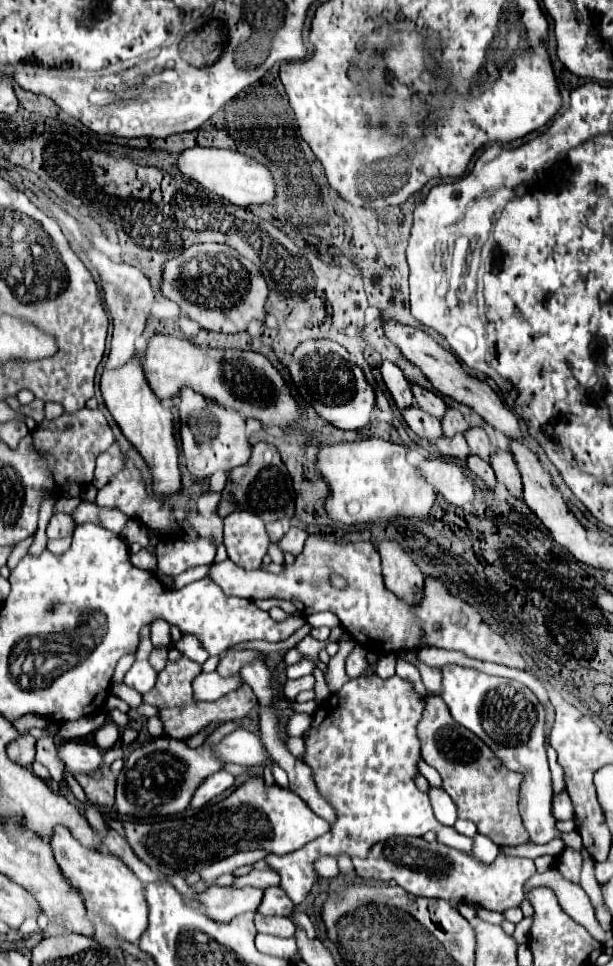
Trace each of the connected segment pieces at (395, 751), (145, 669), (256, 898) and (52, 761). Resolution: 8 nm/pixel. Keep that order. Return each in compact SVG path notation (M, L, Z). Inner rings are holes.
M377 674L373 676L363 676L349 680L339 694L331 694L325 698L323 704L317 706L313 714L313 722L309 730L303 734L305 740L305 754L301 756L301 762L307 764L313 770L313 780L321 796L335 808L337 820L333 822L331 830L311 844L305 844L303 848L277 856L277 854L267 854L265 862L275 868L275 872L281 876L281 888L285 894L293 900L295 905L299 905L306 899L311 890L311 886L319 880L319 874L315 870L315 862L321 856L349 856L349 858L365 858L371 850L381 840L387 840L391 836L423 836L425 832L433 830L437 834L437 842L471 852L471 838L457 834L453 828L443 826L435 820L429 796L421 794L415 786L415 776L419 774L419 760L421 760L421 750L419 750L419 738L417 738L417 724L421 720L421 714L425 710L425 700L421 694L415 692L413 682L399 678L397 674L391 678L379 678Z
M143 660L143 662L135 662L129 668L129 672L125 674L125 684L137 690L139 694L145 694L155 686L155 678L157 678L157 672L151 668L147 660Z
M211 886L195 896L205 906L205 914L215 922L229 922L233 916L255 912L261 904L263 892L259 888L235 888L235 886Z
M49 724L49 734L37 740L37 758L35 760L41 762L49 770L49 774L55 782L63 782L65 764L61 762L61 758L57 754L57 748L55 748L55 742L53 742L53 732L57 728L59 728L57 724Z

